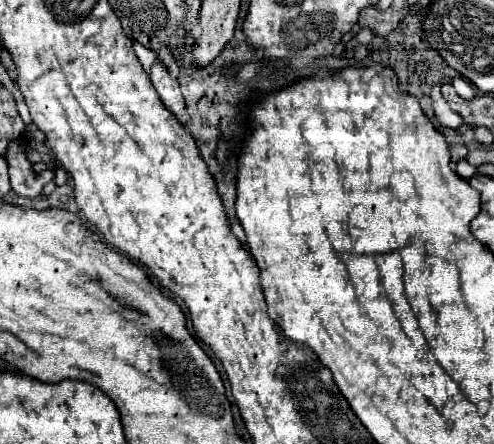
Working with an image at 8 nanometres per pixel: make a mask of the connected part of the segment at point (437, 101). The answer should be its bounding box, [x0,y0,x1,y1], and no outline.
[430,77,466,129]

